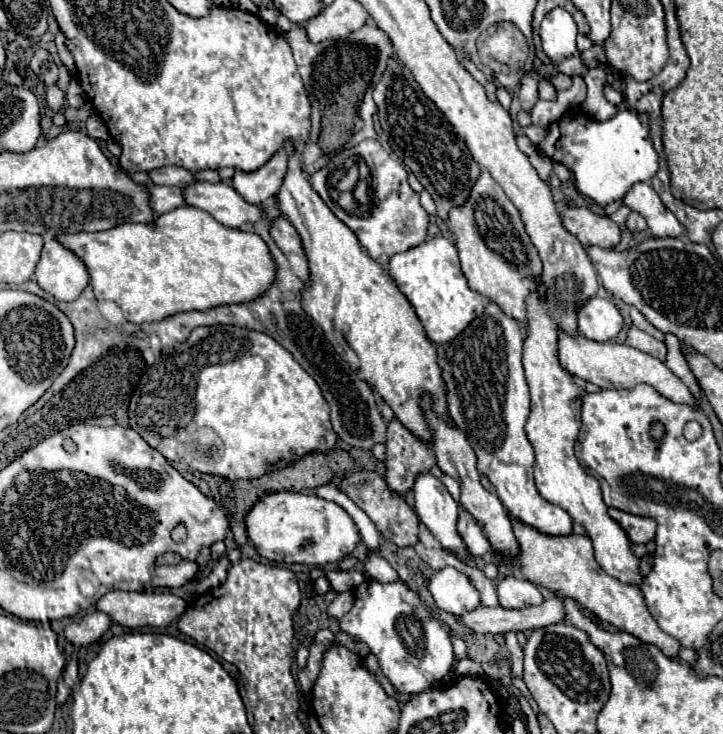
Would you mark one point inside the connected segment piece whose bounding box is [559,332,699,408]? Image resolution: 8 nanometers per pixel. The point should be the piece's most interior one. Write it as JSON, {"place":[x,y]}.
{"place":[610,365]}

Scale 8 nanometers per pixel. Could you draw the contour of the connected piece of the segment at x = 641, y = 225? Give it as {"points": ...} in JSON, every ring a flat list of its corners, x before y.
{"points":[[631,212,631,214,629,214,629,218,627,218,627,228,629,228,629,230,633,230,633,232,641,232,641,230,645,230,645,228,647,228,647,222,645,222,645,218,643,218,641,214]]}

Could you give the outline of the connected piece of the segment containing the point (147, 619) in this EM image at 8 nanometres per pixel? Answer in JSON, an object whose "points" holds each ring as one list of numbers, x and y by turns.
{"points":[[115,590,115,592,109,592,109,594,105,594,103,598,97,600,97,610,107,612,113,618,113,622,117,622,121,626,127,626,130,629,145,626,165,628,187,610,187,602,183,598,179,598,175,594,167,594,167,592,126,592]]}

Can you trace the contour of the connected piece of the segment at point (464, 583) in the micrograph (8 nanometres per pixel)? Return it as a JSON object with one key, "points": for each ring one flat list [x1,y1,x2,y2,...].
{"points":[[451,566,433,574,429,582,429,590,437,606,455,616,463,616,481,606,477,588,471,584,471,580,463,572]]}

